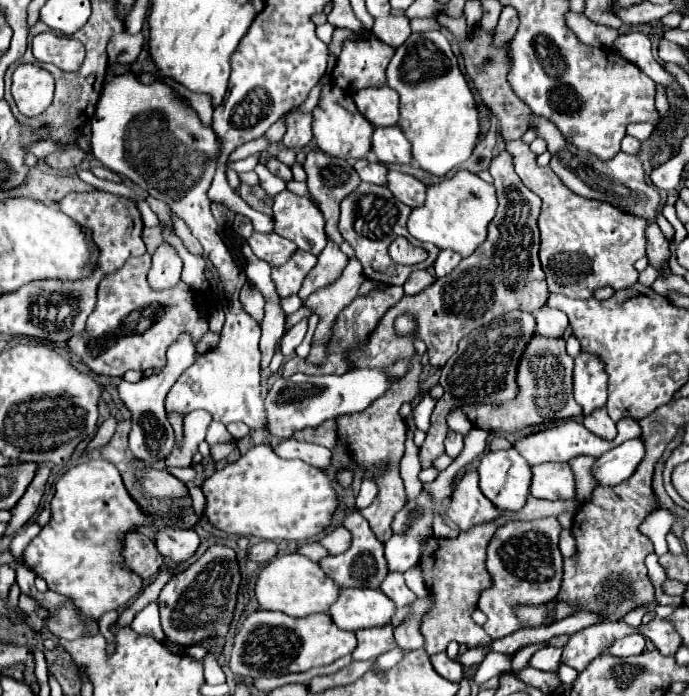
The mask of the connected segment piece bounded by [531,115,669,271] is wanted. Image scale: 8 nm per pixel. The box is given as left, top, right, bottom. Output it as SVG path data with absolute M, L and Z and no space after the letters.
M533 115L531 125L537 127L539 137L547 141L549 153L553 155L551 157L551 169L559 175L559 179L563 181L565 187L569 187L573 193L577 193L585 199L607 201L607 203L619 207L621 211L647 221L647 229L645 229L647 257L649 257L649 263L655 265L661 271L661 263L669 257L669 241L665 239L665 235L661 233L661 229L657 225L657 209L659 209L659 203L661 203L661 195L659 195L657 187L649 185L649 179L643 171L643 165L641 165L639 157L627 155L627 153L617 153L613 159L603 161L603 159L597 159L595 155L591 155L587 151L579 151L547 119Z

